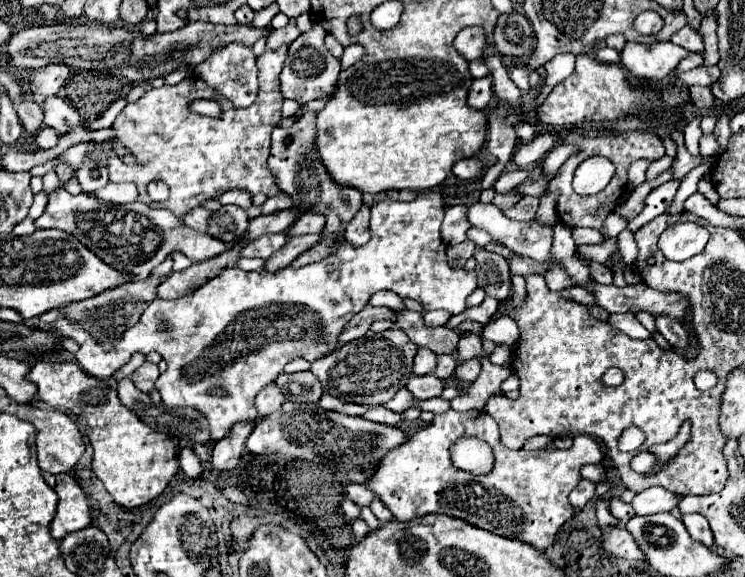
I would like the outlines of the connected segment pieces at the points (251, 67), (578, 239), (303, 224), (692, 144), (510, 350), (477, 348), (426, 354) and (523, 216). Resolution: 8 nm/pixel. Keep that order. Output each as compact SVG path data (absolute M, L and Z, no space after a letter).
M230 43L226 47L220 47L212 51L212 55L200 63L194 73L206 81L210 87L220 91L226 99L230 99L236 107L250 107L258 95L258 69L256 69L256 55L252 47L240 45L240 43Z
M588 227L572 229L572 239L576 245L596 245L604 241L604 237L596 229L588 229Z
M304 213L300 215L300 219L294 223L294 227L290 227L286 231L286 237L292 235L304 235L304 233L320 233L324 229L324 215L322 213Z
M694 117L694 119L686 125L686 129L684 129L684 143L686 143L686 149L688 149L694 157L700 155L700 151L698 151L698 141L700 141L700 137L702 137L700 121L702 121L702 117Z
M500 344L496 346L489 360L496 365L508 366L511 363L512 357L514 357L514 346Z
M466 333L460 337L460 343L458 343L458 363L464 363L468 359L472 359L474 355L478 355L482 351L482 339L480 335L472 335L472 333Z
M418 349L414 359L414 375L428 375L436 367L436 355L430 349Z
M522 197L516 205L506 209L504 215L508 219L516 219L516 221L530 221L530 219L534 219L536 209L538 209L538 199L536 197Z

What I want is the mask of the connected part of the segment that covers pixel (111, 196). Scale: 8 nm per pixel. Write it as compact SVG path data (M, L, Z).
M108 183L106 187L96 191L96 197L106 203L132 203L136 201L136 185L132 183Z

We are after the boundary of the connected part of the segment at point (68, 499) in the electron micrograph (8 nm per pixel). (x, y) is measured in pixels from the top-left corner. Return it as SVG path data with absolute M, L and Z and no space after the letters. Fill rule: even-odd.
M70 473L44 475L46 483L58 493L58 511L52 521L52 537L62 541L68 533L80 531L92 523L90 505L86 493Z

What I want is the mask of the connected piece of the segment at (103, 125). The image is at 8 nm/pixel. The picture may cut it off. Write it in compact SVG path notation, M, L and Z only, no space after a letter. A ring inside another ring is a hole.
M121 98L116 100L108 109L97 119L95 120L89 127L89 131L95 131L100 129L108 129L114 123L116 117L120 114L120 112L127 105L127 100L125 98Z

